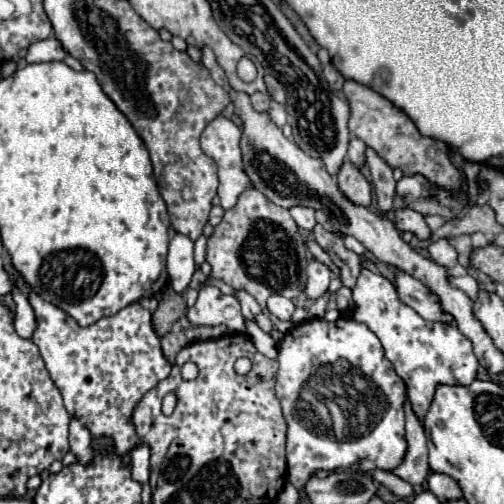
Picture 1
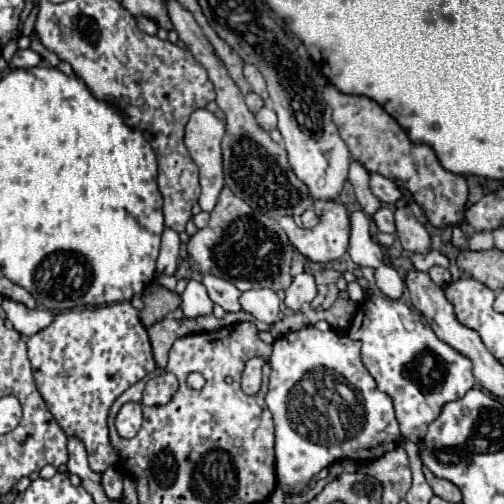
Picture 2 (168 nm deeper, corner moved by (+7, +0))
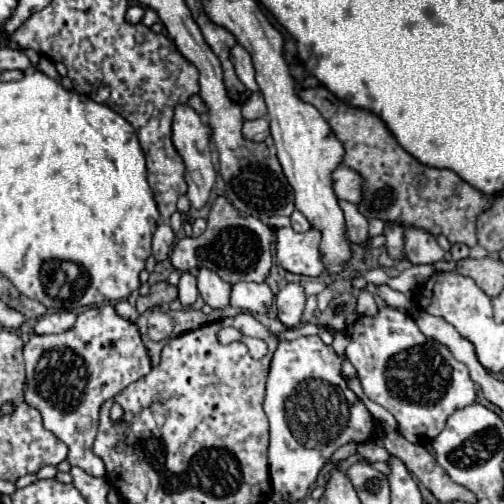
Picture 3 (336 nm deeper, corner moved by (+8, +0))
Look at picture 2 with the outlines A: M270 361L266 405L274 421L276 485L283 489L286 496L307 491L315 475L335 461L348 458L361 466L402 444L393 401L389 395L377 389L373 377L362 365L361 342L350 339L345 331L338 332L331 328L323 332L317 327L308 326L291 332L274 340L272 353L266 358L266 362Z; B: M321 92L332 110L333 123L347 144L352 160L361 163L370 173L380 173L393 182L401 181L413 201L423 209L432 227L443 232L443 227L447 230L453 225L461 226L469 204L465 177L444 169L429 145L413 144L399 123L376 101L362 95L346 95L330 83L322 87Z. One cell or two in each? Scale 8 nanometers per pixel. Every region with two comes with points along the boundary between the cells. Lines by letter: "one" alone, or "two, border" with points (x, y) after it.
A: one
B: one

